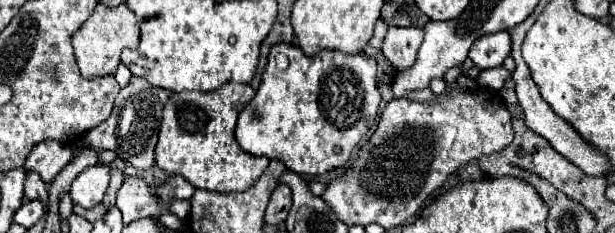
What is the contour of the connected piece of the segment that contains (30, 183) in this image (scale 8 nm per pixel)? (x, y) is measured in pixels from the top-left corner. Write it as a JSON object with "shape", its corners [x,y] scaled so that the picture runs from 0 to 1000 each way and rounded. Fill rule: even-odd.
{"shape":[[[44,742],[44,768],[41,768],[41,837],[50,863],[54,854],[63,854],[73,880],[73,923],[76,923],[76,906],[80,906],[80,888],[76,888],[80,828],[76,828],[76,803],[73,803],[73,785],[67,777],[67,760],[60,742]]]}

